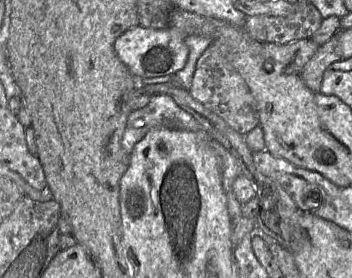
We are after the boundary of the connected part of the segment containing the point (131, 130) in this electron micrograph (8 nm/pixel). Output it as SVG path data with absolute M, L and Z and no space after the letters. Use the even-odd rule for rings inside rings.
M153 95L144 108L132 111L122 137L122 148L130 154L134 146L153 128L202 130L198 122L180 108L172 96Z

